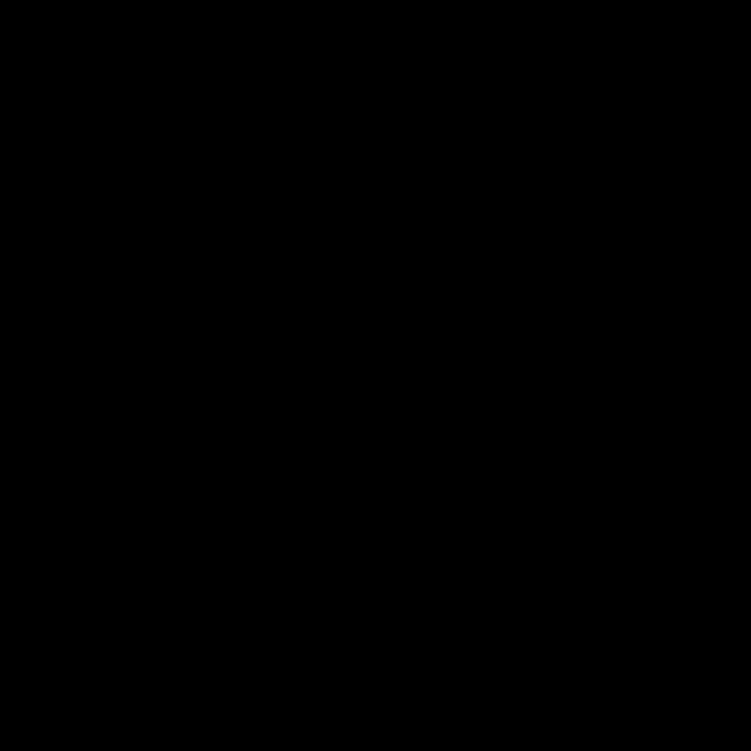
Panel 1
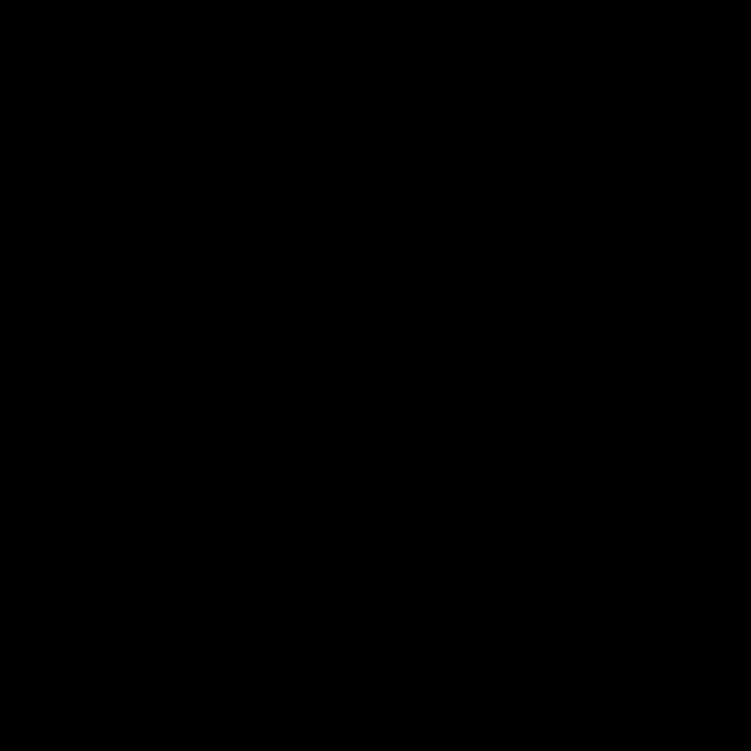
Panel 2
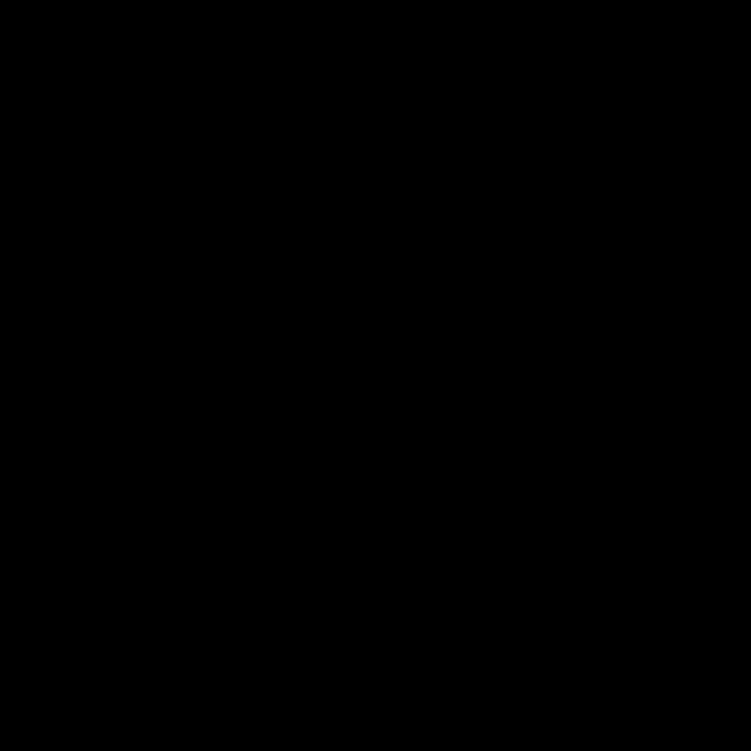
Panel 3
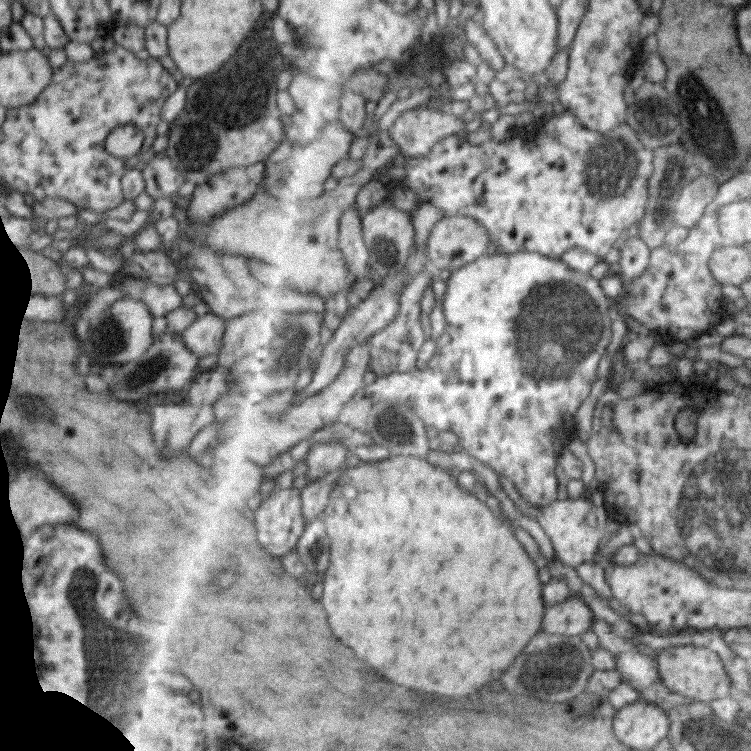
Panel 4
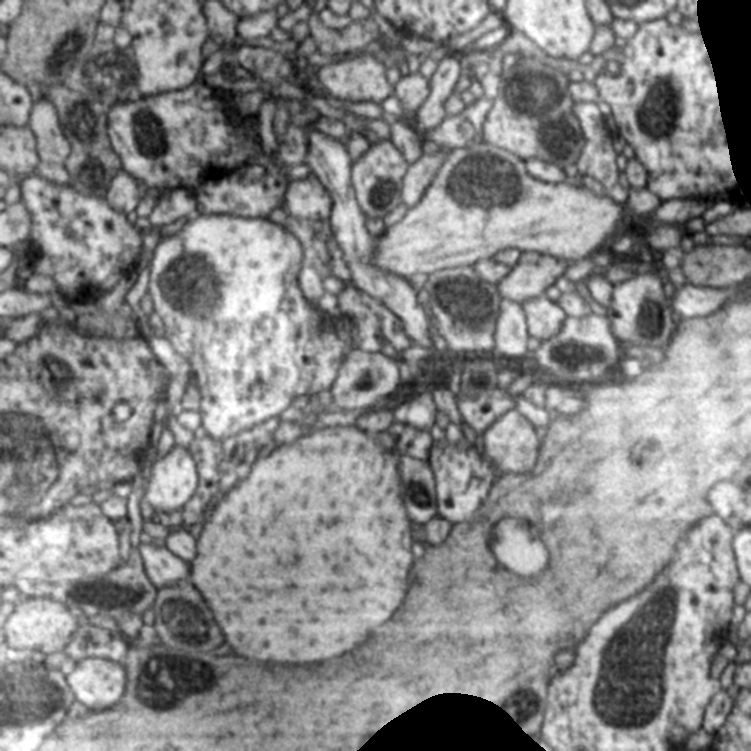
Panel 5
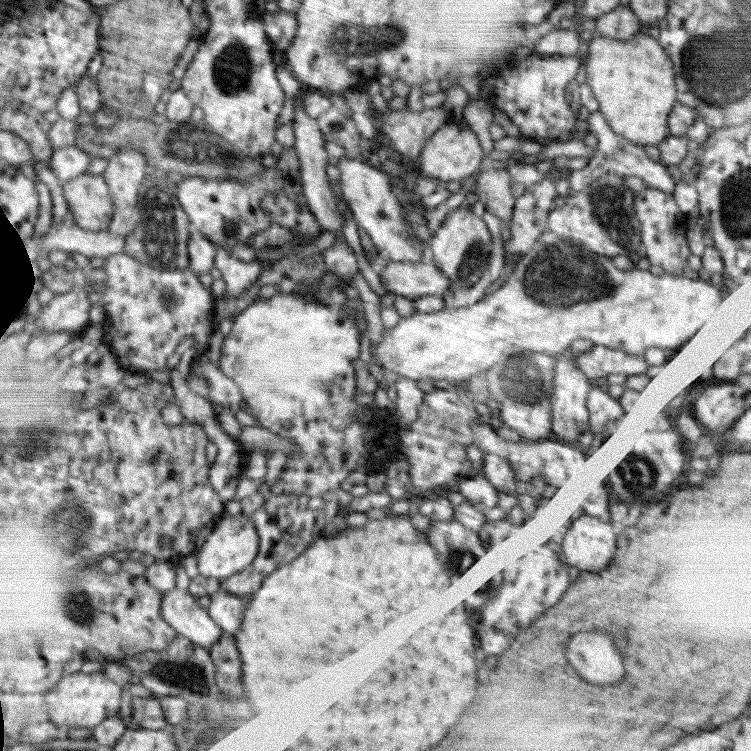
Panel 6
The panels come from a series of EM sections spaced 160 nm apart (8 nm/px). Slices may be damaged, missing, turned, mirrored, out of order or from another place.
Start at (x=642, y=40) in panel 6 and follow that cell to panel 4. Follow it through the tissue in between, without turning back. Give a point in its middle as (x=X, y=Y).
(x=216, y=14)

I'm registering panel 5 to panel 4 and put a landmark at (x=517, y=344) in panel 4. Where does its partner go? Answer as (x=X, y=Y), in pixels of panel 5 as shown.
(x=240, y=303)

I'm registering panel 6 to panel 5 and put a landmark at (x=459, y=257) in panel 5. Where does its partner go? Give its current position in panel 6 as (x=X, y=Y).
(x=534, y=350)

